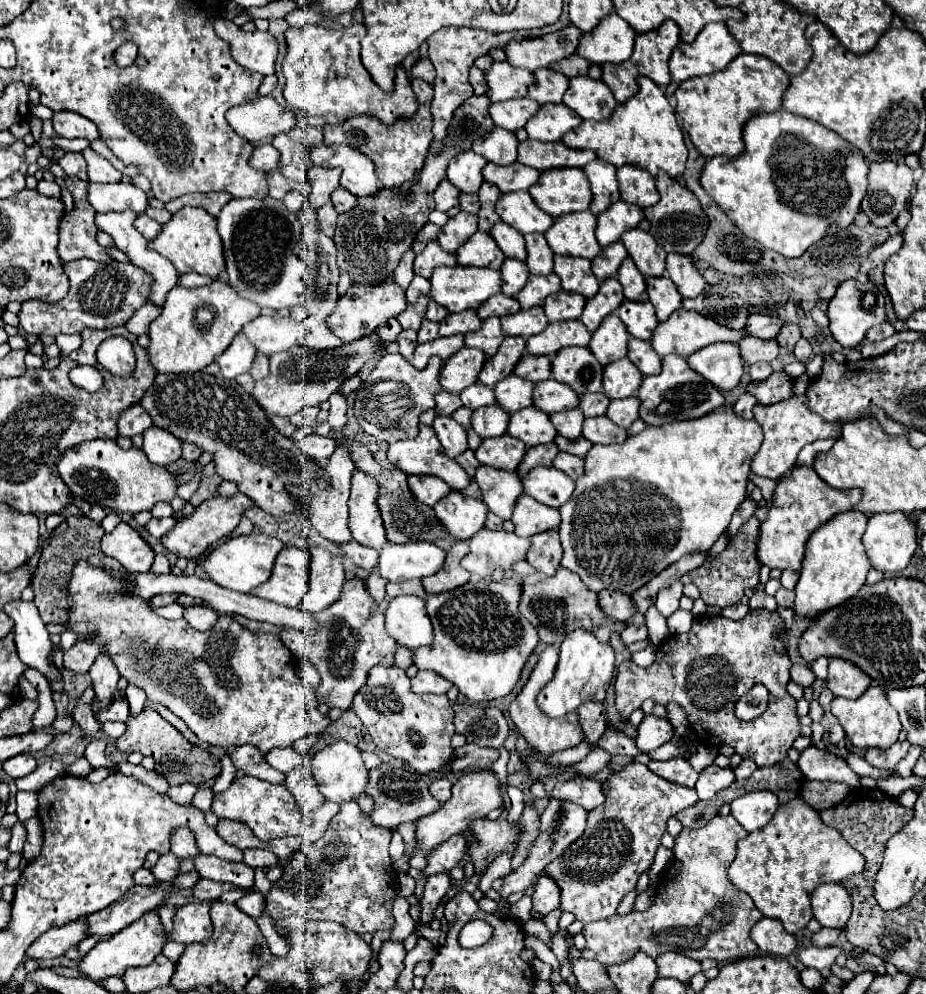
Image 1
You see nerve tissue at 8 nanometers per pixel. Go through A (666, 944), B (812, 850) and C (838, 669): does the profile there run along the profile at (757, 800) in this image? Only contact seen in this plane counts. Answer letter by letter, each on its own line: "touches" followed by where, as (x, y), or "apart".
A: touches (740, 823)
B: touches (769, 821)
C: apart

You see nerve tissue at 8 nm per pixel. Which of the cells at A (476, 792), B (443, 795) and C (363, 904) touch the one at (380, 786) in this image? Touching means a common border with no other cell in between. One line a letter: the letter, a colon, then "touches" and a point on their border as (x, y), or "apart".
A: touches (429, 814)
B: touches (432, 795)
C: touches (378, 825)

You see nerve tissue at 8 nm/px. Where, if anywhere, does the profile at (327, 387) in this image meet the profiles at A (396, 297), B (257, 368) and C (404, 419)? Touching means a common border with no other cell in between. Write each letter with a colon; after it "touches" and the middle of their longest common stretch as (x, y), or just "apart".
A: touches (358, 339)
B: touches (268, 370)
C: touches (376, 364)

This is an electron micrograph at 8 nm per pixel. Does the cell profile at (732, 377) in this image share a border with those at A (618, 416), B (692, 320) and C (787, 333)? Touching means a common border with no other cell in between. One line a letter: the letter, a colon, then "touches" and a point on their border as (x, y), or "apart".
A: apart
B: touches (709, 346)
C: apart

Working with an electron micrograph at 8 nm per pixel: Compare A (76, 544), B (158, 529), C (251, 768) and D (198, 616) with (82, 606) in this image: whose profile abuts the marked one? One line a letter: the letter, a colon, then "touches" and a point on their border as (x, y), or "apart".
A: touches (70, 576)
B: apart
C: touches (250, 745)
D: touches (199, 629)

